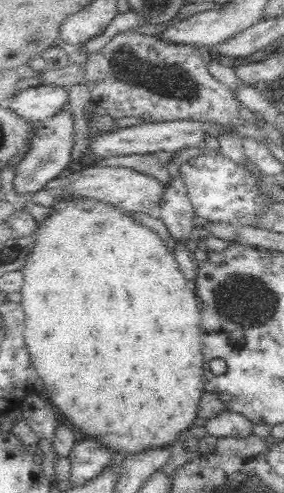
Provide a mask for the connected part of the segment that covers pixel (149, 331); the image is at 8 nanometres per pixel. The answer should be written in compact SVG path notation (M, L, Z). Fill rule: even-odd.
M81 197L61 198L50 207L51 214L38 222L35 229L35 244L22 266L24 281L18 298L24 310L24 341L31 355L33 368L44 382L47 398L55 408L59 417L77 431L78 436L89 440L89 436L105 444L112 452L143 454L155 448L170 448L180 438L181 432L190 429L197 417L199 401L205 392L203 367L205 365L200 329L200 312L197 297L187 289L187 279L180 271L174 253L169 251L167 244L159 234L151 228L139 223L121 208L113 207L95 199Z

